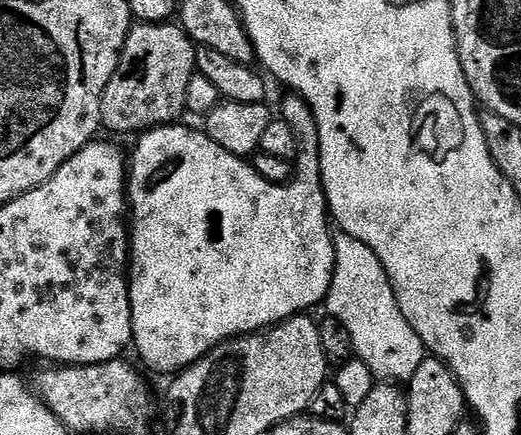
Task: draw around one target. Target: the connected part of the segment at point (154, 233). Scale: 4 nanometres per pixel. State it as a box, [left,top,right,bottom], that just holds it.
[128,98,334,374]

